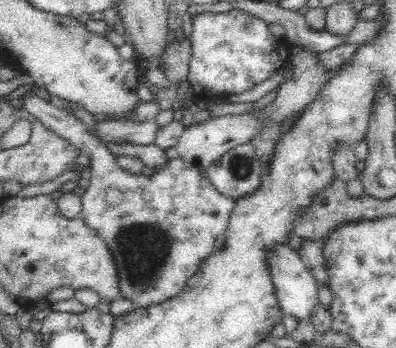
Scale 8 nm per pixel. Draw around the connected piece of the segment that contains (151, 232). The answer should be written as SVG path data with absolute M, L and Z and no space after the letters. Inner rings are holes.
M25 92L19 98L22 99L22 107L45 127L70 141L75 147L80 147L83 154L91 157L91 163L86 170L90 183L82 196L81 219L107 244L117 270L119 295L131 300L134 309L157 305L179 295L188 279L197 273L201 262L214 252L217 237L223 235L228 226L236 203L235 198L219 193L204 171L188 164L179 156L169 160L154 175L129 173L121 169L115 155L102 140L89 132L86 125L75 114L55 106L50 100L45 100L35 93ZM113 185L122 193L121 203L116 207L110 207L105 201L105 189Z

